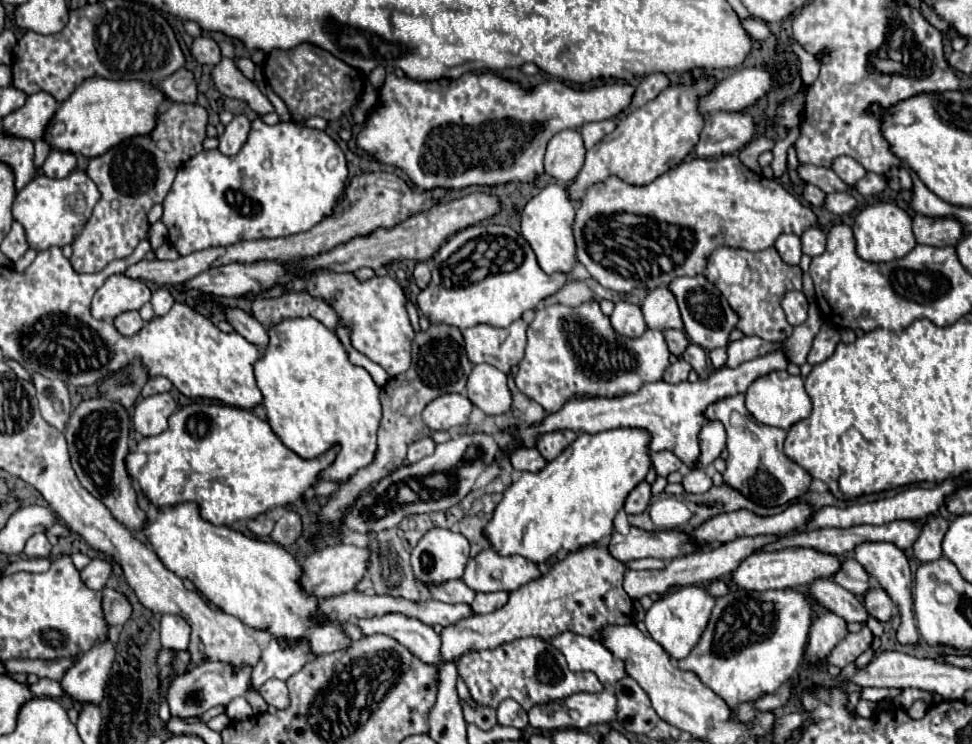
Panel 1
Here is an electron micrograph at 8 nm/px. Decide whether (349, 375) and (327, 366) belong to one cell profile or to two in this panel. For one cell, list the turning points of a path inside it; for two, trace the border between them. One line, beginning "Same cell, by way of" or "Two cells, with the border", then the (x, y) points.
Same cell, by way of (334, 377)

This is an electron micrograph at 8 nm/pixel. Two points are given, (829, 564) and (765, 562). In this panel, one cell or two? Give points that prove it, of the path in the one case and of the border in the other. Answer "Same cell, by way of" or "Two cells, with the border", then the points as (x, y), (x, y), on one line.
Same cell, by way of (796, 558)

